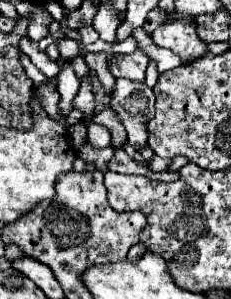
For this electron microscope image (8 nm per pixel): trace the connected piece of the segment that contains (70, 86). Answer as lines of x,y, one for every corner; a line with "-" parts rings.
65,61
65,67
57,75
57,81
59,81
59,95
61,95
59,113
67,117
71,113
71,109
73,109
73,99
75,99
75,95
79,91
79,79
75,77
69,61

